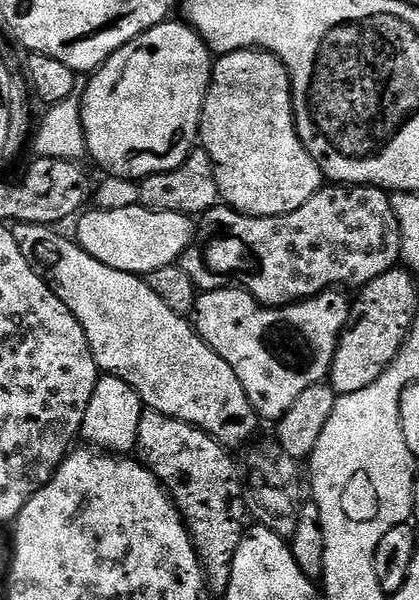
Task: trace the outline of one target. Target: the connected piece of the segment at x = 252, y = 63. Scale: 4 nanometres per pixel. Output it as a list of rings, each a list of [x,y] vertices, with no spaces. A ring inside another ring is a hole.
[[[247,49],[217,56],[210,72],[210,88],[202,106],[200,147],[208,153],[221,202],[253,219],[287,215],[308,201],[324,186],[316,161],[304,149],[294,123],[294,102],[290,99],[290,77],[271,51]]]

